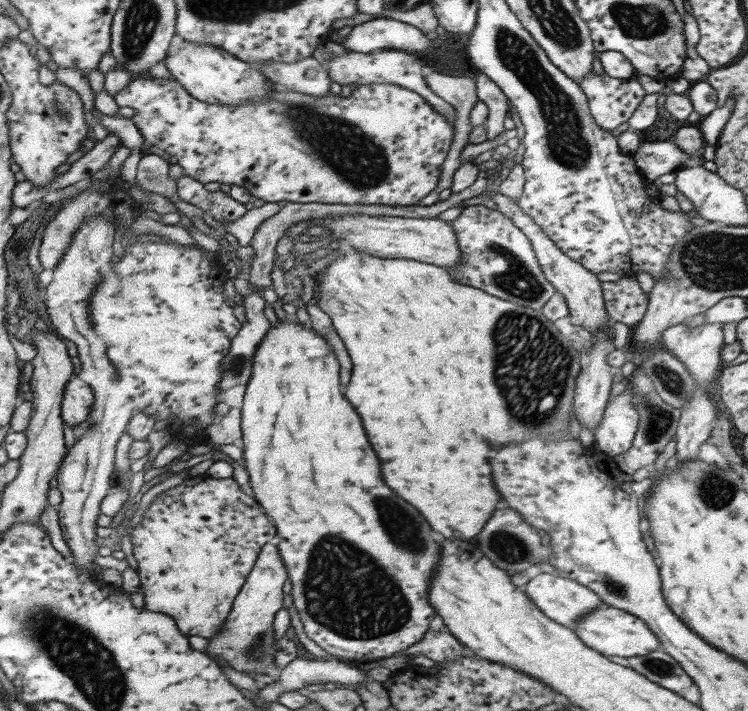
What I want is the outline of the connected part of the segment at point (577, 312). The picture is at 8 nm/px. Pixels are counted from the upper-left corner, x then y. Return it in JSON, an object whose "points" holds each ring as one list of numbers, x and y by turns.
{"points":[[495,194,493,200,496,201,497,210,503,212,505,216,509,216,531,240,533,250,540,260,544,273,552,281,554,288,566,296,570,308,570,323,583,327,591,335,599,326,605,326,607,324,607,308,604,304,603,288,601,288,601,283,597,277,579,261,575,261,563,253,548,233,544,231,544,228,541,228,541,225,537,224,529,214,523,212,518,200,503,194]]}

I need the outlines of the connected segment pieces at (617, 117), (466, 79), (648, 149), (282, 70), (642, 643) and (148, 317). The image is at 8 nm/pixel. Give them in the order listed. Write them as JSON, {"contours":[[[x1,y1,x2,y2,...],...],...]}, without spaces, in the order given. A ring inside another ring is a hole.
{"contours":[[[591,70,587,75,581,77,579,83,588,99,588,108,593,120,606,131,613,130,615,126,619,126,623,122,628,122,628,119,631,118,646,95,640,81,633,79,633,77,622,79,621,77,610,77,605,73,596,73]],[[435,70,430,75,426,75,427,84,431,87,431,90,433,90,435,94,441,96,441,98,449,101,449,104,452,104,456,108,457,120,455,122,456,136,454,144,448,154,448,158,444,162,444,171,442,172,441,182,439,186,437,186,437,189,429,197,424,199,425,206,433,206,433,204,436,204,438,202,437,199,439,198,439,194,441,194,443,190,450,189,451,186,453,186,453,176,455,176,455,172,457,172,457,170,459,170,459,168,465,163,461,161,461,152,465,150,465,145,469,144,469,136,471,136,474,127,471,124,470,116,472,110,480,100,478,97,476,76,475,71,468,74,468,76,449,76]],[[627,130,617,135,617,140,621,140,621,148,625,148,625,152,636,158,637,168,640,168,651,186,656,184,659,176,687,166,689,156,681,152,671,140,645,140,639,143,638,136]],[[313,57,299,62,274,62,258,64,260,69,282,88,304,92,311,96,327,96,331,92,333,79,324,63]],[[609,605,586,612,576,624,574,630,589,648,597,652,605,652,605,656,645,656,648,652,659,648,657,637,645,626,640,617]],[[135,243,131,247,124,248,124,254,117,262,112,262,110,271,105,275,105,280,100,282,100,286,92,296,91,322,94,324,94,329,107,342,111,348,112,363,120,370,120,377,127,390,133,395,133,400,137,400,136,413,146,412,157,420,181,420,183,425,180,427,180,434,186,436,186,424,197,423,200,431,204,435,198,442,206,442,205,430,214,422,214,408,219,402,217,392,221,390,220,382,222,379,221,361,228,355,232,347,232,340,239,334,243,324,239,322,239,318,233,314,233,308,227,304,227,296,225,296,225,281,229,278,227,270,219,261,213,261,209,258,209,254,198,245,181,245,178,243]]]}

